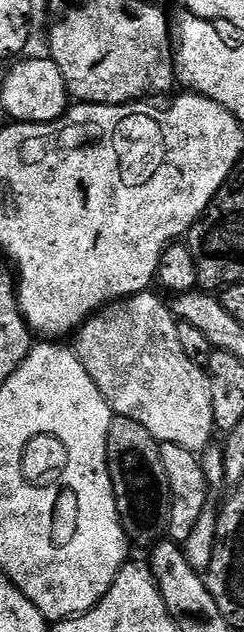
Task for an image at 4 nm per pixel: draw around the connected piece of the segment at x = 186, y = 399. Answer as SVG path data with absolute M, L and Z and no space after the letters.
M154 291L138 292L135 296L128 296L125 300L117 300L112 304L108 304L106 308L98 310L94 316L82 325L76 331L74 349L78 354L79 361L85 366L86 372L94 380L94 384L102 392L102 396L109 402L112 413L125 418L133 418L133 422L141 422L141 426L145 426L145 430L149 430L149 434L153 434L153 438L158 440L160 444L176 444L185 450L196 454L202 454L213 444L211 435L216 435L215 419L213 418L213 398L211 397L211 378L200 365L193 362L193 358L189 358L189 354L185 354L185 349L181 346L181 338L177 338L177 330L179 329L179 321L176 320L168 301L162 300L159 296L154 296Z

